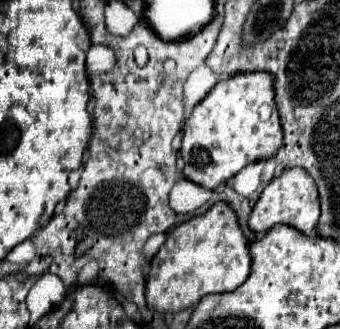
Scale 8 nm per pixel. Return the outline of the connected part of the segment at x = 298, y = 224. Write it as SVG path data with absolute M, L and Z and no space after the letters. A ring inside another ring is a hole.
M288 168L262 190L262 194L252 210L248 226L260 234L260 232L270 230L276 224L288 224L304 234L312 234L318 218L320 218L320 198L318 198L316 182L312 182L312 176L306 170Z

